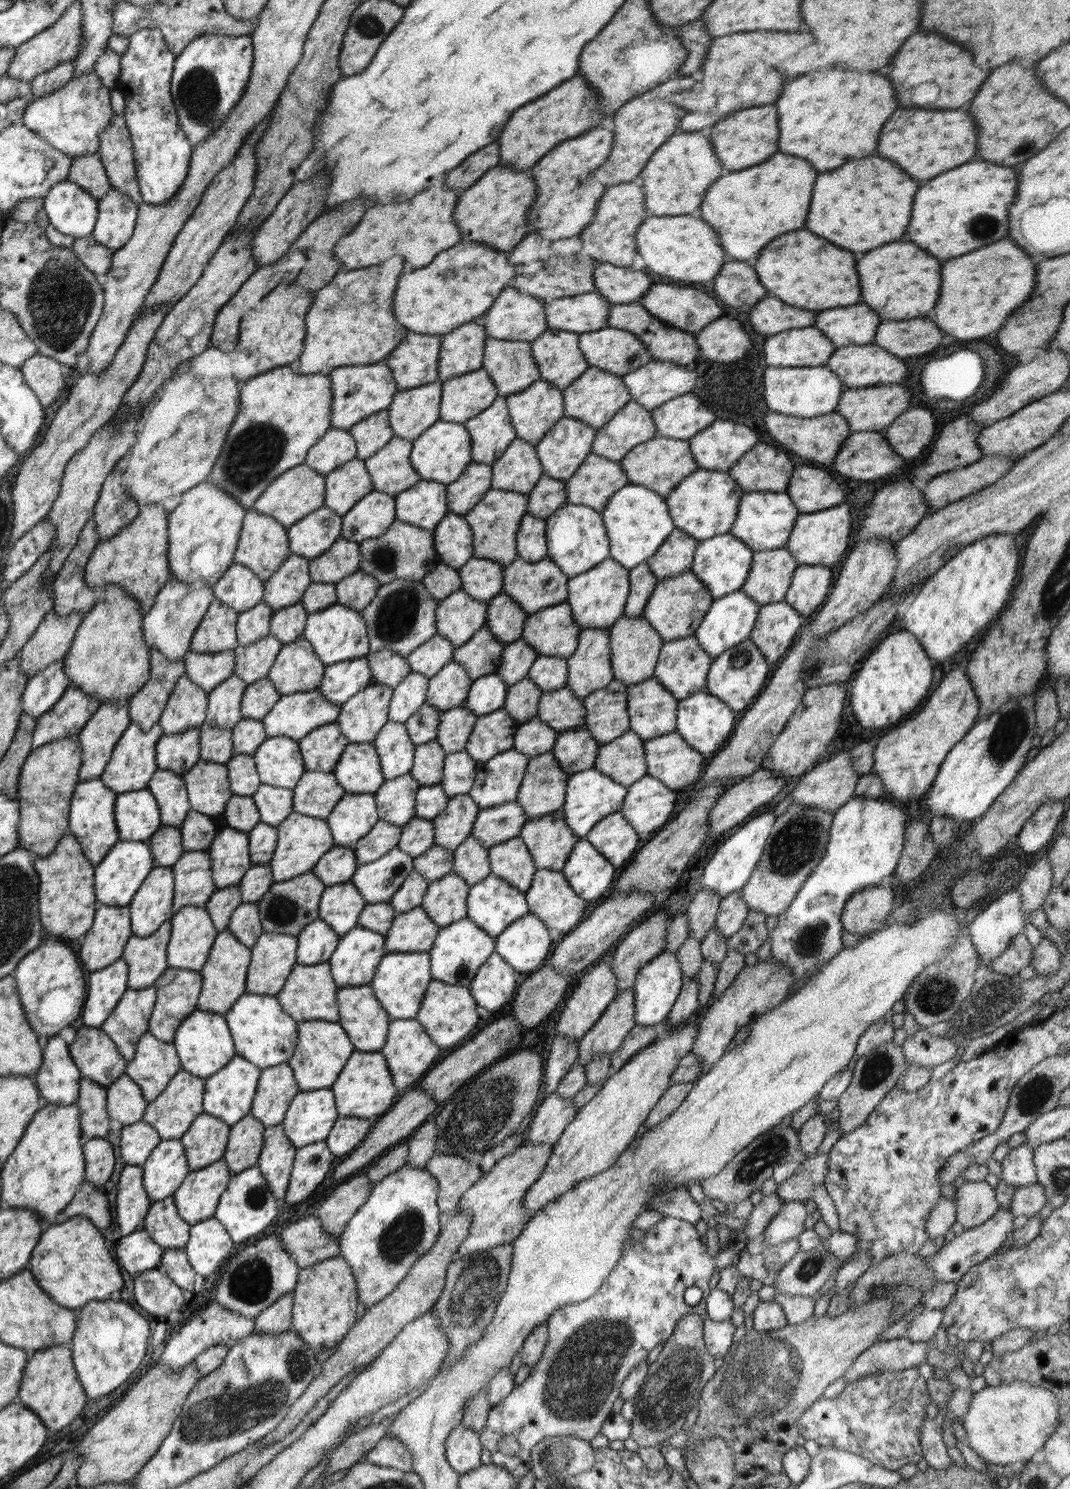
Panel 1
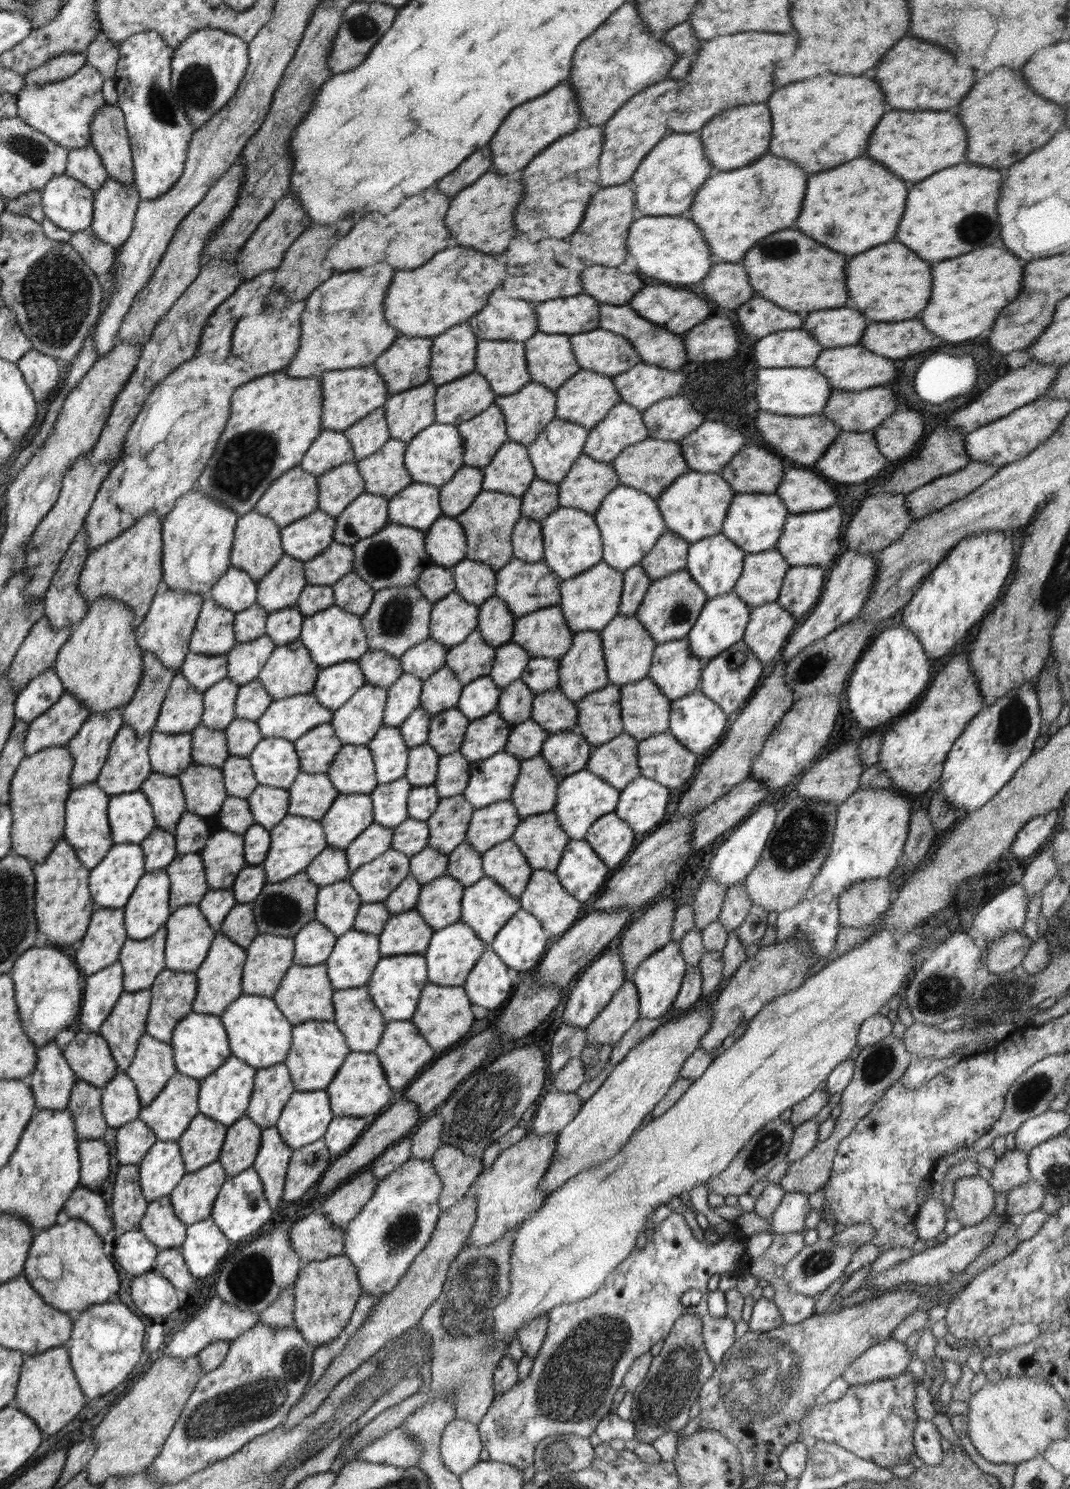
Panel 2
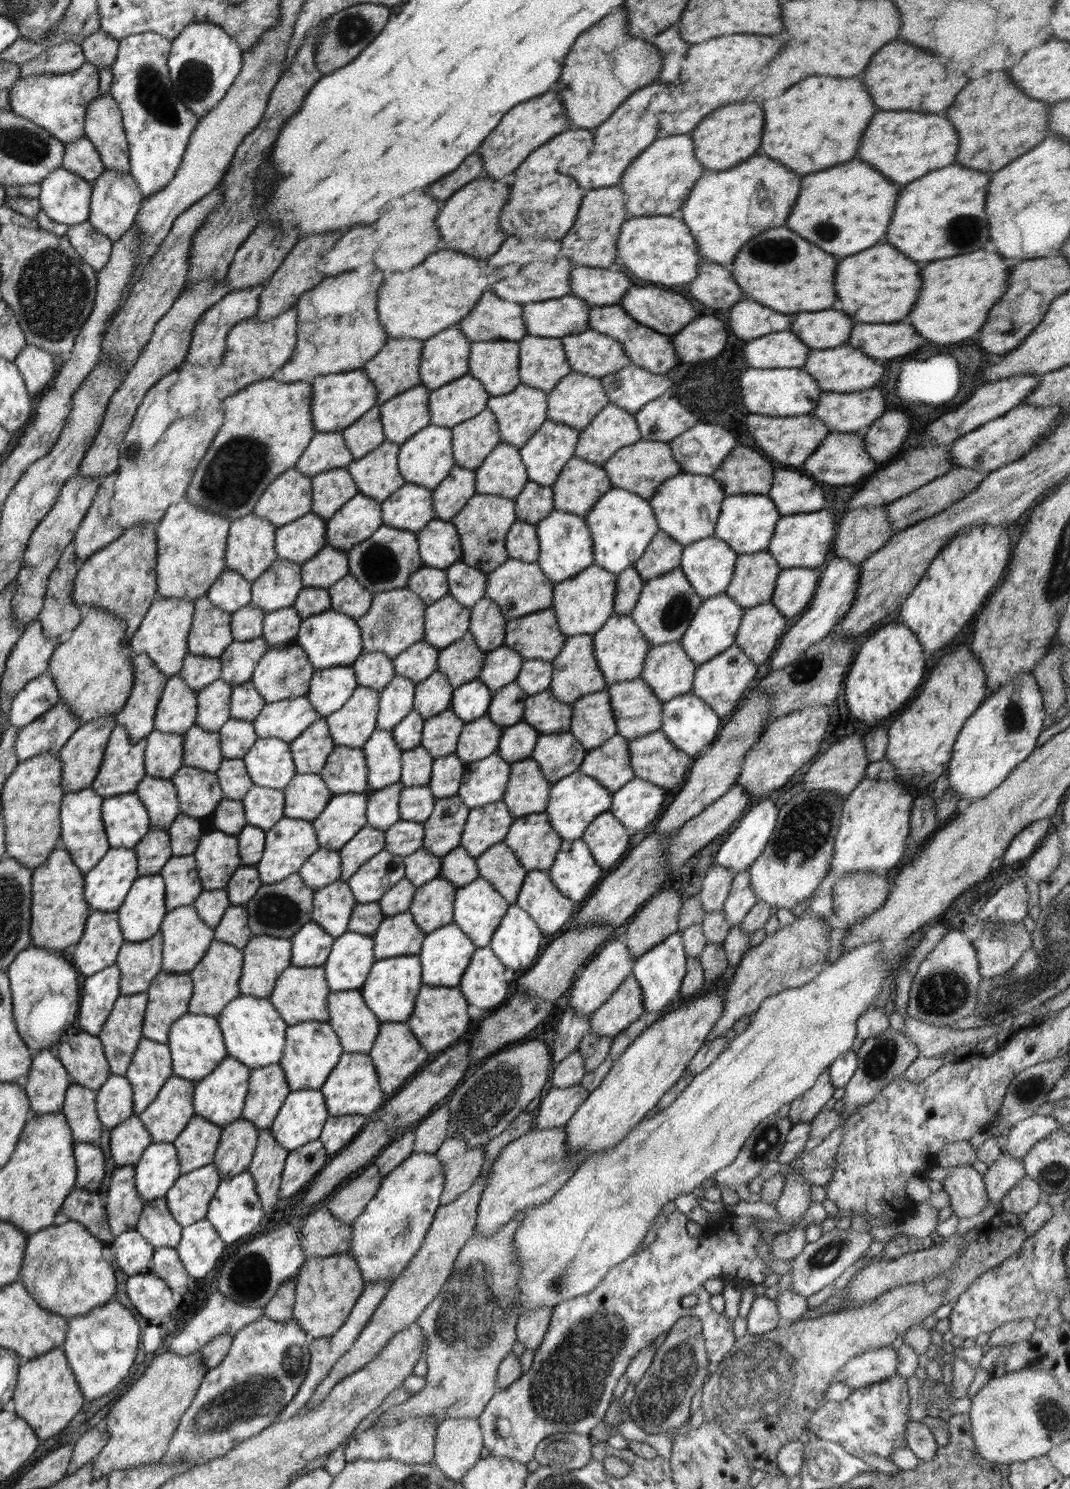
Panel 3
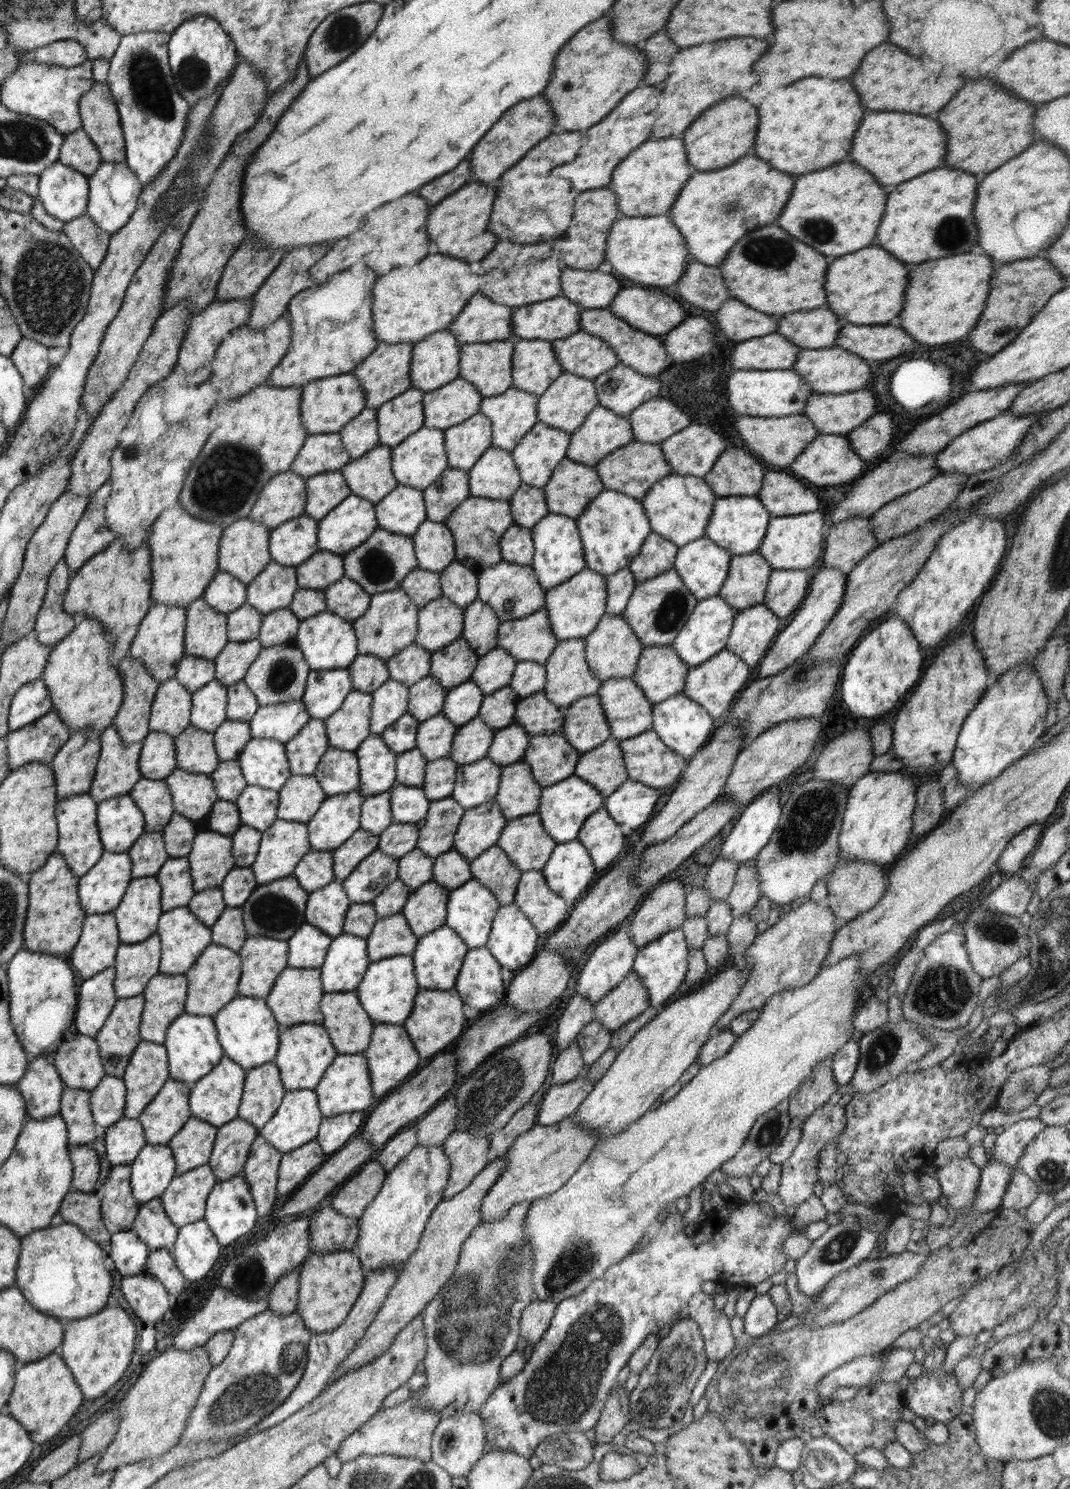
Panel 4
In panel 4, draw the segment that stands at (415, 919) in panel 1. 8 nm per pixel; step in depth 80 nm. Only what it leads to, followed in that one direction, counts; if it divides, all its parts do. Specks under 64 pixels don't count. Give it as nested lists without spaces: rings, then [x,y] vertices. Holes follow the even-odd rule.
[[[402,912],[381,917],[366,938],[370,962],[394,956],[410,956],[416,948],[418,939]]]

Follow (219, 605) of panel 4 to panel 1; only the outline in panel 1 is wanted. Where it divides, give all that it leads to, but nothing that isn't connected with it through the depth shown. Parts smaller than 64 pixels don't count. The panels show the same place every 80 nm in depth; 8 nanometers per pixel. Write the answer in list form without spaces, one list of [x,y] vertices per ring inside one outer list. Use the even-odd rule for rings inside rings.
[[[233,562],[212,587],[216,599],[240,614],[263,599],[263,582],[247,566]]]

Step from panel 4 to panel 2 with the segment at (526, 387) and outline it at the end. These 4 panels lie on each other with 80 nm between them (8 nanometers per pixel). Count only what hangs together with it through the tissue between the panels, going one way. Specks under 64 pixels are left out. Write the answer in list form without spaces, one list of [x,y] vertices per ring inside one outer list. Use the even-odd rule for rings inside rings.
[[[536,331],[523,342],[533,382],[555,391],[581,369],[572,352],[570,337]]]

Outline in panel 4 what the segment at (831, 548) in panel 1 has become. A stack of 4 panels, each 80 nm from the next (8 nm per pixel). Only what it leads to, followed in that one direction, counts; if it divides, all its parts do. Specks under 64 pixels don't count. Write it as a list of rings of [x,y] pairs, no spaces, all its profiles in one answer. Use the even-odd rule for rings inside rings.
[[[816,510],[793,516],[772,517],[768,522],[766,536],[760,544],[759,554],[773,570],[804,570],[810,568],[824,554],[824,537],[830,527],[826,520],[827,512]]]

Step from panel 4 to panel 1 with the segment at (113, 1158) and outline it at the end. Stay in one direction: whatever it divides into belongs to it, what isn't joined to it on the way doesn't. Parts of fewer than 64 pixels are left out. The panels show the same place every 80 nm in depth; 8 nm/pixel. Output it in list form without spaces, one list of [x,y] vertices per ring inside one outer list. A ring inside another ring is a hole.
[[[144,1121],[123,1125],[120,1138],[120,1156],[126,1165],[142,1166],[153,1148],[162,1140]]]

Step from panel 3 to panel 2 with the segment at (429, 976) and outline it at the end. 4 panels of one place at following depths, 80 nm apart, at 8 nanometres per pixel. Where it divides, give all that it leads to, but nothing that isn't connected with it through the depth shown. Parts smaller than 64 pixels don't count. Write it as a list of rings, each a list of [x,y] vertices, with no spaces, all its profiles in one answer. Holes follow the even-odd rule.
[[[458,921],[447,927],[435,930],[424,952],[428,968],[428,983],[439,986],[464,986],[472,968],[480,960],[482,953],[490,947],[467,924]]]

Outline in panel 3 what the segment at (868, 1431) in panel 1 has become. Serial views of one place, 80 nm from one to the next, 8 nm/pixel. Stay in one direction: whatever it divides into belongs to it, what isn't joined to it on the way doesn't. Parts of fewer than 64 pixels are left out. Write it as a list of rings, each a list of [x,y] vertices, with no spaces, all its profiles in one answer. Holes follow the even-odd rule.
[[[896,1374],[853,1389],[851,1395],[842,1402],[823,1401],[810,1416],[806,1431],[813,1438],[840,1444],[846,1452],[860,1459],[874,1454],[892,1462],[894,1450],[908,1446],[905,1432],[906,1423],[910,1420],[910,1401],[906,1382],[907,1378]]]

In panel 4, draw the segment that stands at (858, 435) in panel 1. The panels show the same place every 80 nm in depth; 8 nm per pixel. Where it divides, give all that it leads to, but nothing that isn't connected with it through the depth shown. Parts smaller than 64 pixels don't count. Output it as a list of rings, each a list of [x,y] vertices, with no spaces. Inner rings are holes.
[[[821,434],[795,458],[795,461],[785,468],[796,479],[807,480],[818,487],[832,487],[852,483],[870,468],[870,464],[862,460],[852,449],[847,435]]]

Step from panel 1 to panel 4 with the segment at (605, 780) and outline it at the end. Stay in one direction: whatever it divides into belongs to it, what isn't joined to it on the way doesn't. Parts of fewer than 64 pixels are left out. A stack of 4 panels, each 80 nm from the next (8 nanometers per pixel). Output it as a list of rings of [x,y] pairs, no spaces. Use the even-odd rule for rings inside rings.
[[[573,774],[552,786],[545,786],[541,790],[539,811],[544,830],[558,843],[574,840],[579,834],[584,821],[605,806],[605,800],[599,790],[596,790],[588,781],[582,780]]]

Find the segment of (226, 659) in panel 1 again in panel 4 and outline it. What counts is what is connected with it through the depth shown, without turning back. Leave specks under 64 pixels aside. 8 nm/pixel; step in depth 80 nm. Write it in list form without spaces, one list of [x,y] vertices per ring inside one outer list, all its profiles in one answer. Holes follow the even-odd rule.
[[[184,655],[179,662],[175,679],[187,688],[188,692],[196,692],[208,682],[215,680],[215,662]]]

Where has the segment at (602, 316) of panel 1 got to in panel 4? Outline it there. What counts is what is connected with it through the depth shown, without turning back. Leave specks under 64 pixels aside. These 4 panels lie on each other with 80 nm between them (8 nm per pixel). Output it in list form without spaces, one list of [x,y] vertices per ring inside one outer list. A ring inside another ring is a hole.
[[[562,296],[513,308],[513,339],[555,341],[581,330],[582,308]]]

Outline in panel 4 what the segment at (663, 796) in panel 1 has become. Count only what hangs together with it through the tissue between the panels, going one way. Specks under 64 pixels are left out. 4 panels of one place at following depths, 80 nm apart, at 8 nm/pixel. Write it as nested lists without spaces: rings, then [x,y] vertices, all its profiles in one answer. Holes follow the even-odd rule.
[[[626,779],[608,796],[604,807],[626,836],[642,829],[650,820],[660,794],[659,789]]]

